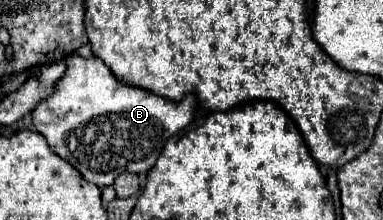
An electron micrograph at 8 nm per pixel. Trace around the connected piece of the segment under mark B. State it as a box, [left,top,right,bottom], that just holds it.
[32,53,198,187]

